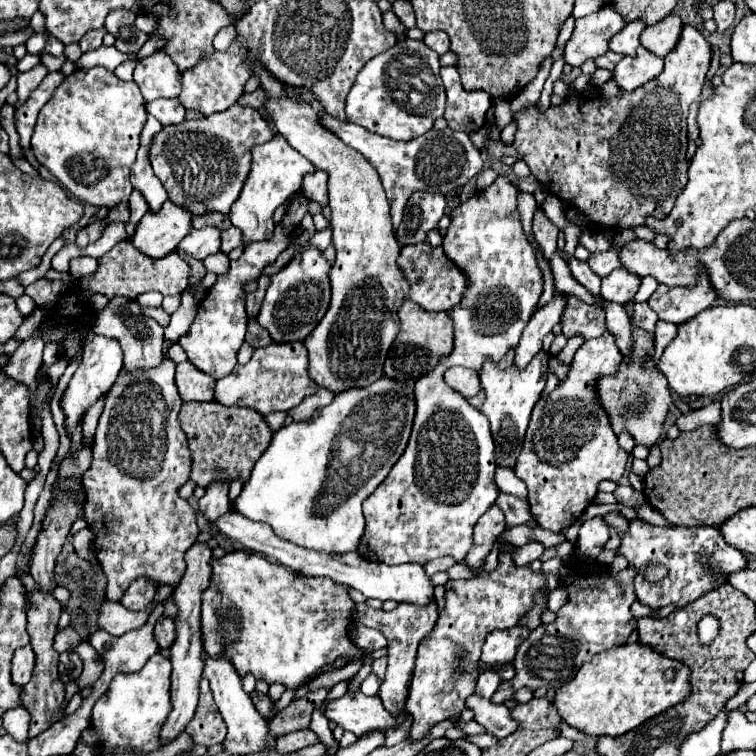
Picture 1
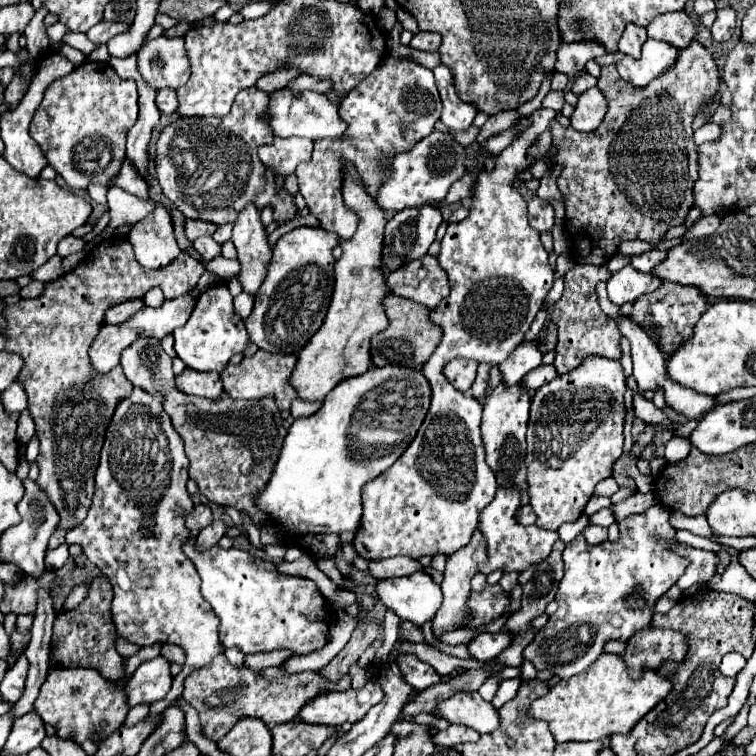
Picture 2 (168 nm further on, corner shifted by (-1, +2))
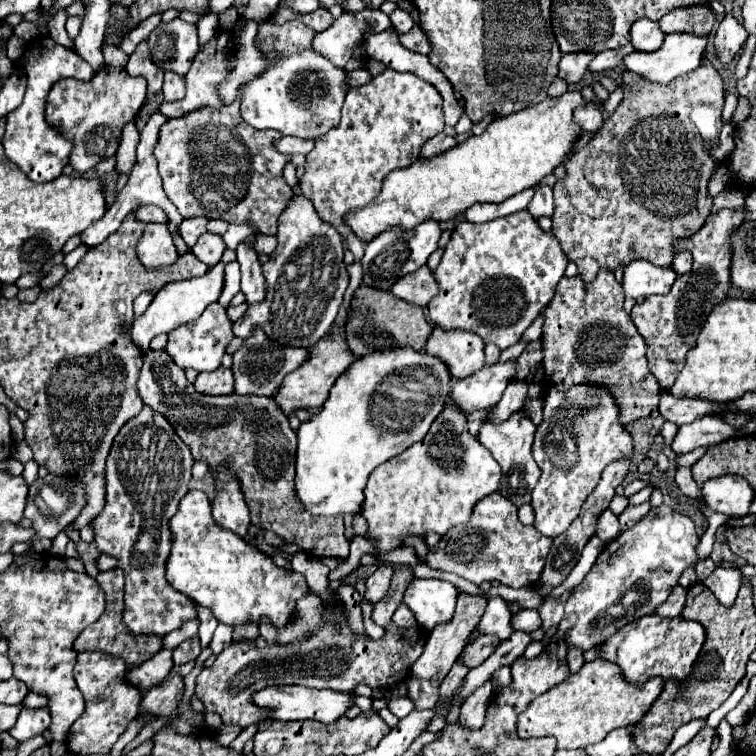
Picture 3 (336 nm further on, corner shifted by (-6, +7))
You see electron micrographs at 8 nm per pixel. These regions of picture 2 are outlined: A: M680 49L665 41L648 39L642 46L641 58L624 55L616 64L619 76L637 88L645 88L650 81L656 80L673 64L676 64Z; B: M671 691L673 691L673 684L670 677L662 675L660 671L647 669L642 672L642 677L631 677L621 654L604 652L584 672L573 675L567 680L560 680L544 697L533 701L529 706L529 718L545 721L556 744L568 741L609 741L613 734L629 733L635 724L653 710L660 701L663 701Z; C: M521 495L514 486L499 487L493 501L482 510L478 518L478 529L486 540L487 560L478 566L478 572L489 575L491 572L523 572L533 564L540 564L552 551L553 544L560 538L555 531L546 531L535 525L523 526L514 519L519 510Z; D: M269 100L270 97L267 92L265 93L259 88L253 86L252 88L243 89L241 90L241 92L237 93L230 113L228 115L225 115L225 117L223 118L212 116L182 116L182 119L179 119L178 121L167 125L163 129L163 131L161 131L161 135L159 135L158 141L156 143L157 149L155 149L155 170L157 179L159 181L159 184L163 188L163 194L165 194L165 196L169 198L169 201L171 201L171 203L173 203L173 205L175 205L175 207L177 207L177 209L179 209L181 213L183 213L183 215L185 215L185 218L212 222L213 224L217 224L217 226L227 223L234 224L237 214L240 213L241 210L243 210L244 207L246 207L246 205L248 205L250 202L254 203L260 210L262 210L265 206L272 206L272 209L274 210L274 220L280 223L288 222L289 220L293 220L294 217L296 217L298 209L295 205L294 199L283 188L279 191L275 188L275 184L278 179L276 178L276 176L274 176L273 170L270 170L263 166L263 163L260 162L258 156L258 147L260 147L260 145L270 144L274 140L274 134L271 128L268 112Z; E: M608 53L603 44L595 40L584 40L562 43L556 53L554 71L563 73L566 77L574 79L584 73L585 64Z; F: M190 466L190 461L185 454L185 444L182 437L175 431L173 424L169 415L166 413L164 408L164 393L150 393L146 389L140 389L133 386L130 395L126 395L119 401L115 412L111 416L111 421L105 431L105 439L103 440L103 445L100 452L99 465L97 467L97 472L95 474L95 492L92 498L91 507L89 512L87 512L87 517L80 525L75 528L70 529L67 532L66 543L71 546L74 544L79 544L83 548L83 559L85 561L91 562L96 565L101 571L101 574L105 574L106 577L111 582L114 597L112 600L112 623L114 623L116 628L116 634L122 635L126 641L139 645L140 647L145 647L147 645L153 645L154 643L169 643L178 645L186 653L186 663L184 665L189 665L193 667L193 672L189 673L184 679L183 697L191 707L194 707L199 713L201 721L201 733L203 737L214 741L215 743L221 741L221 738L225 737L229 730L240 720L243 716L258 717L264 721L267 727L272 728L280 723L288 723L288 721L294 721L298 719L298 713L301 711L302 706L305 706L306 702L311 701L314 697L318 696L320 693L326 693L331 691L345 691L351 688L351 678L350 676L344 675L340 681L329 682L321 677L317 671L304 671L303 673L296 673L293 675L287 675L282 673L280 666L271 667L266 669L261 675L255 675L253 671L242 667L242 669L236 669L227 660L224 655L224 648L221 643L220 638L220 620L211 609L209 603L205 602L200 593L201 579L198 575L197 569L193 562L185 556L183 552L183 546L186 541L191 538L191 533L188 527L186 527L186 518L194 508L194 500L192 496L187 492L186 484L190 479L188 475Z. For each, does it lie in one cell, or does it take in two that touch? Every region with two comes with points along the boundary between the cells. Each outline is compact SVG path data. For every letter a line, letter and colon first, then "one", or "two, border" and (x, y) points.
A: one
B: one
C: one
D: one
E: one
F: two, border (223, 655), (217, 656), (209, 665), (195, 669)

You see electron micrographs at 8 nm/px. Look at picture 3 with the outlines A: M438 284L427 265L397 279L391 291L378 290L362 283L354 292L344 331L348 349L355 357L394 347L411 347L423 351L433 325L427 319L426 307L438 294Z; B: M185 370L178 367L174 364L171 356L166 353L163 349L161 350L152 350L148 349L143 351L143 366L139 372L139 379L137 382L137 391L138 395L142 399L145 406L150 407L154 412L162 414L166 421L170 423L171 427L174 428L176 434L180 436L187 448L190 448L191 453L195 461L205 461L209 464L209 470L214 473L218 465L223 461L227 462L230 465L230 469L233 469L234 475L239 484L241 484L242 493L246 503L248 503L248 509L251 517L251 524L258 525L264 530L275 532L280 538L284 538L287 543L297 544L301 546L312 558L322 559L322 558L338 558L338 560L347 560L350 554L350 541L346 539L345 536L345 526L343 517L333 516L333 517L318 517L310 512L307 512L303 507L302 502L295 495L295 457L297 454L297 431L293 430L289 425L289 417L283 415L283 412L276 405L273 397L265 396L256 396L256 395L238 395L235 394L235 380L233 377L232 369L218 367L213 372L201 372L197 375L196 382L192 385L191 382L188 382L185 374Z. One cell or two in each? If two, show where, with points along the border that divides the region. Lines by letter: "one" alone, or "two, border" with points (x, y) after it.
A: two, border (391, 291), (396, 297), (420, 305), (425, 309)
B: two, border (193, 384), (193, 387), (203, 394), (223, 395), (234, 393)

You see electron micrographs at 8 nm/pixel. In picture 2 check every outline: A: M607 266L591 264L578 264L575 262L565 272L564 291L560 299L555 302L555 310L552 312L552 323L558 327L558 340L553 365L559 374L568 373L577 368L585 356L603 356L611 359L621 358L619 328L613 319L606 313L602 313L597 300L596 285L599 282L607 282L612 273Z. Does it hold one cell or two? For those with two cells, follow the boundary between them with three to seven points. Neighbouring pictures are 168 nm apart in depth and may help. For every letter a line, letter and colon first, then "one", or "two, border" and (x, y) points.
A: one

